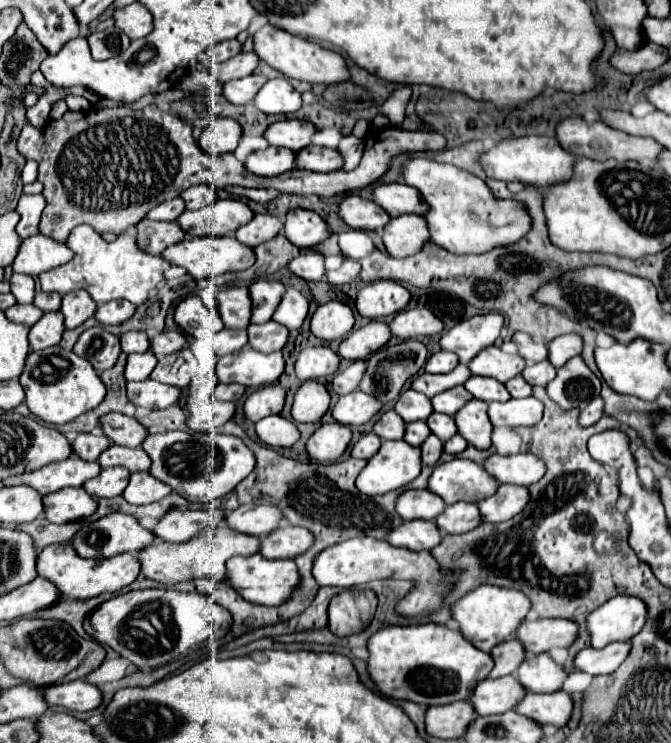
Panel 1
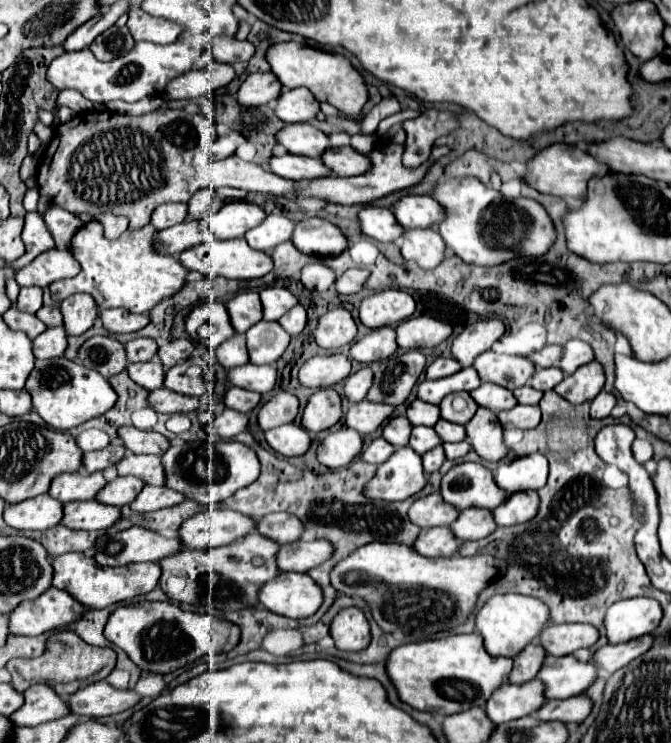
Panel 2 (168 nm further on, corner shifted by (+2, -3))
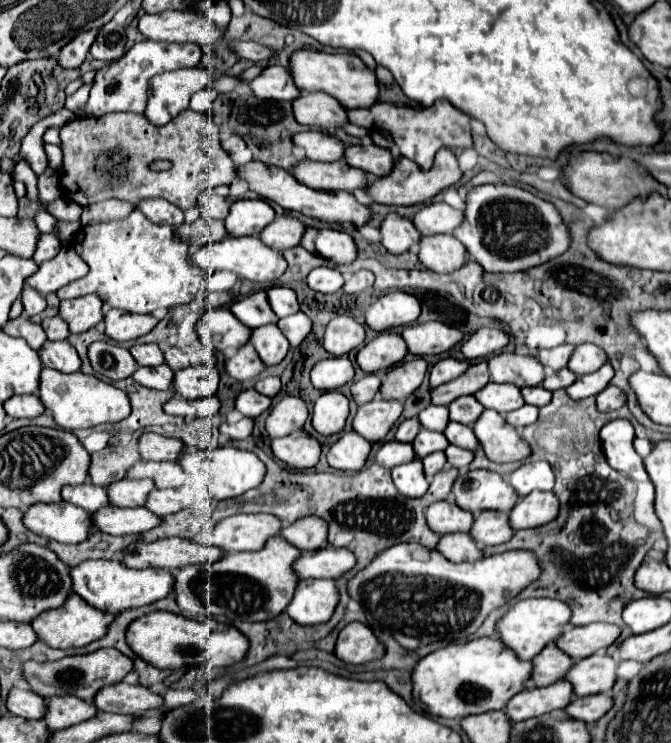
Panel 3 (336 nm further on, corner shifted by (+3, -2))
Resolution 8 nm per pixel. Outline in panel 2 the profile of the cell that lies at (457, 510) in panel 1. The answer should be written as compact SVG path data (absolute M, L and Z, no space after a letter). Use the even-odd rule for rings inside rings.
M469 507L459 513L459 519L451 525L451 529L461 541L477 541L493 533L497 529L497 523L489 509Z

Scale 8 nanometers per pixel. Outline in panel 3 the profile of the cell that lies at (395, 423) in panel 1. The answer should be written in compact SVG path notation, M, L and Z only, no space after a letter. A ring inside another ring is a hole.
M410 418L410 420L404 420L400 422L398 430L396 430L396 440L398 442L412 442L416 438L416 434L420 432L420 422L418 418Z

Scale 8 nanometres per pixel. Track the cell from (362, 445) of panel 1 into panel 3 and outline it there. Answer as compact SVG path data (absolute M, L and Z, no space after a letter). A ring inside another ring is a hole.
M396 440L384 442L380 446L380 450L376 452L376 464L380 464L382 468L394 468L394 466L410 462L414 458L416 458L416 454L414 454L412 444L402 444Z

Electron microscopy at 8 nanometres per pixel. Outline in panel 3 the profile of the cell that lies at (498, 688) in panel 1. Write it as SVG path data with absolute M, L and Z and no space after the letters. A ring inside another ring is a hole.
M558 680L556 684L550 684L544 688L526 688L524 692L518 692L508 700L508 706L504 706L504 712L508 720L520 722L524 718L542 716L556 708L568 706L570 696L572 696L572 686L564 680Z

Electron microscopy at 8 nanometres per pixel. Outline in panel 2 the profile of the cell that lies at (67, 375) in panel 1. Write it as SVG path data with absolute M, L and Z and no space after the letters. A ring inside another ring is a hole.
M65 357L53 361L35 361L35 369L29 375L25 389L33 397L33 409L49 427L57 431L69 431L93 417L103 415L117 403L117 393L113 393L113 387L105 377Z

